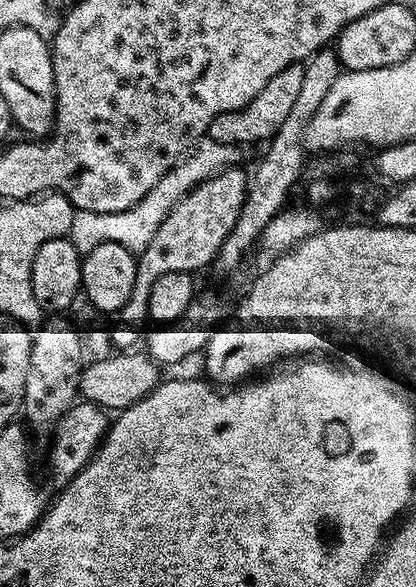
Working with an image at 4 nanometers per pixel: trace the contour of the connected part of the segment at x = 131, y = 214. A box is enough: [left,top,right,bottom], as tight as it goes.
[70,140,240,256]

